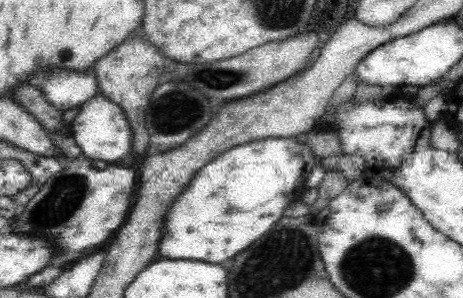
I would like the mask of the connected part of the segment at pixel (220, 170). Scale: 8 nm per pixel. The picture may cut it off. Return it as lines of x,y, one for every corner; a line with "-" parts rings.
265,138
227,150
217,160
209,162
209,166
203,166
199,174
193,176
193,182
185,188
185,192
169,208
157,258
193,258
213,264
233,260
241,250
249,248
249,244
273,230
273,226
283,218
285,208
305,194
307,178
317,162
319,158
309,150
309,146
295,142
295,138

